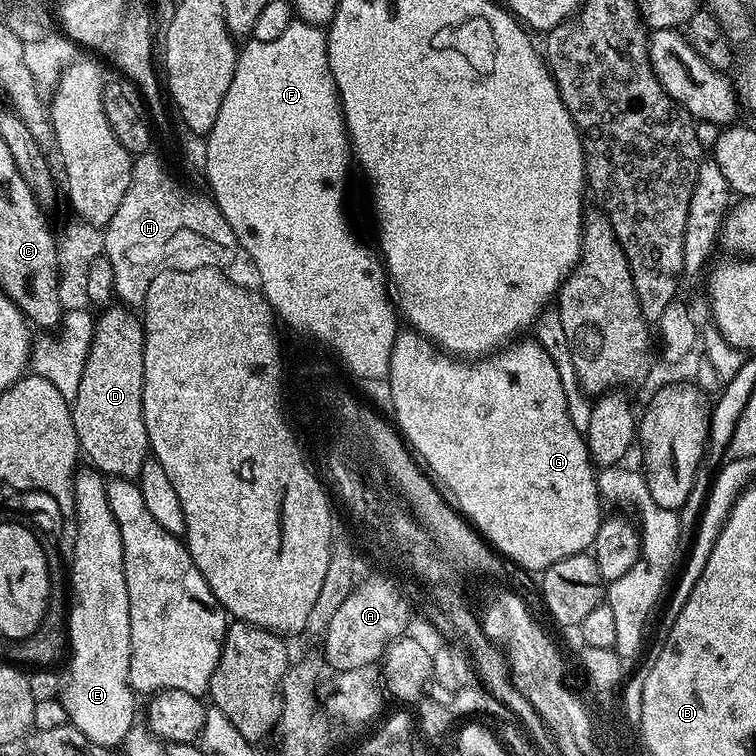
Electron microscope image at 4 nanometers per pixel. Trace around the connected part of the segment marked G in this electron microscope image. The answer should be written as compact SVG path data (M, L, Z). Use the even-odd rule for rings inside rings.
M404 330L397 335L394 342L386 385L388 384L389 390L392 391L392 408L396 411L396 418L394 417L396 428L402 433L412 452L424 464L428 463L428 466L426 465L427 471L448 492L452 491L452 494L450 493L451 499L458 505L459 511L471 521L476 531L486 538L488 544L501 557L509 556L514 563L521 564L522 567L540 574L551 564L557 564L560 560L576 556L579 552L588 552L591 549L600 529L602 497L600 488L596 485L598 472L588 454L588 441L585 433L579 432L574 426L574 422L570 422L566 394L562 390L562 378L558 378L558 368L554 366L550 354L546 354L544 347L536 343L535 339L528 338L525 344L520 343L515 343L481 362L469 363L472 365L467 368L464 365L467 363L459 362L451 355L437 350L431 343L424 340L419 332Z

